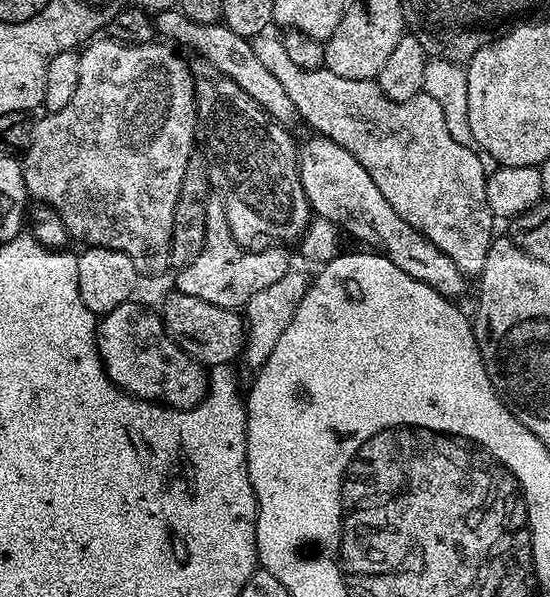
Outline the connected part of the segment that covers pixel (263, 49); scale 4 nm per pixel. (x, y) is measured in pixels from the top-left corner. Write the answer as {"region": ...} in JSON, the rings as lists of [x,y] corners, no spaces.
{"region":[[[273,34],[256,35],[251,42],[260,63],[282,83],[283,89],[287,89],[287,97],[291,97],[295,104],[297,119],[305,122],[310,132],[335,141],[335,145],[343,145],[343,149],[347,149],[347,153],[355,156],[359,165],[371,173],[371,181],[379,185],[379,193],[391,201],[391,209],[395,209],[407,225],[423,233],[427,241],[439,245],[439,249],[443,249],[443,253],[459,265],[466,277],[480,276],[483,265],[487,265],[487,253],[495,238],[495,216],[487,205],[487,176],[478,152],[451,137],[438,101],[424,93],[410,100],[391,100],[381,91],[379,83],[372,79],[351,81],[351,77],[339,77],[339,73],[331,73],[325,66],[314,71],[301,69],[290,60],[287,49],[283,49],[281,35]]]}

